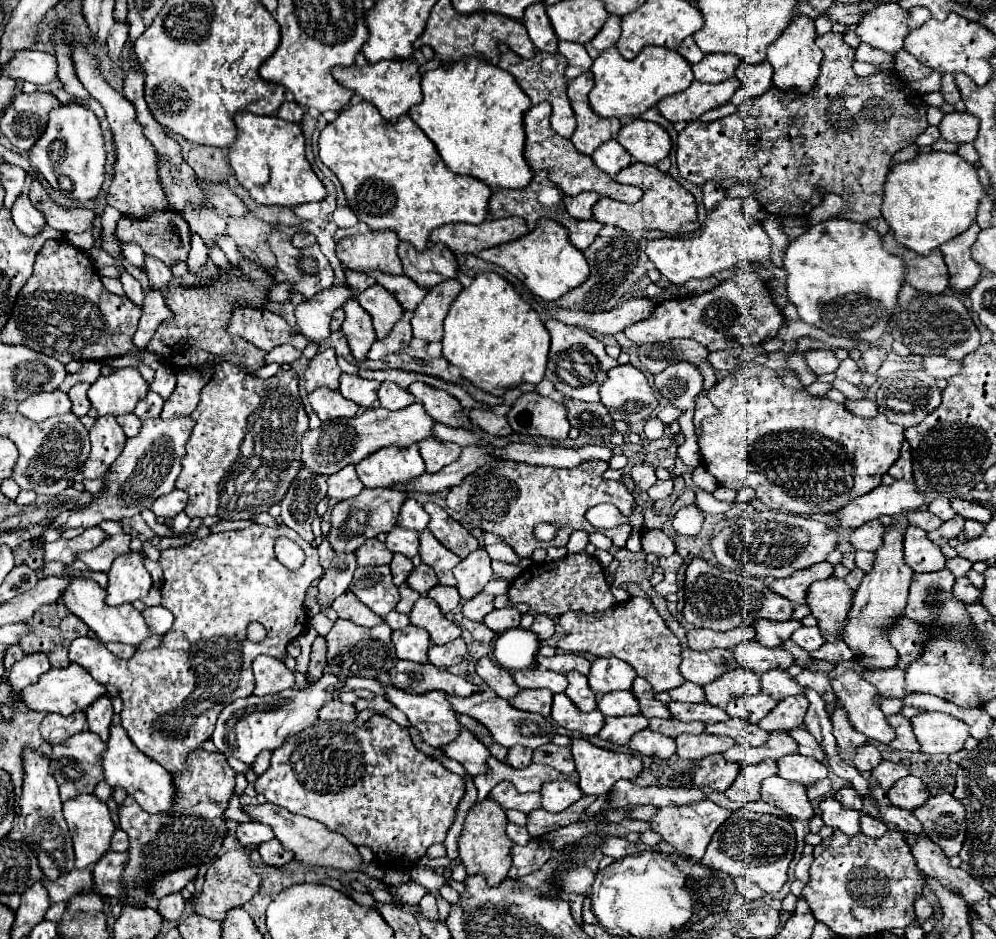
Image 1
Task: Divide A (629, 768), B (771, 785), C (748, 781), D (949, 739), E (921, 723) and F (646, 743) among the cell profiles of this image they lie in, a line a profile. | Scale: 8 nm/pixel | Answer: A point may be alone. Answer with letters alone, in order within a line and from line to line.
A
B
C
D E
F

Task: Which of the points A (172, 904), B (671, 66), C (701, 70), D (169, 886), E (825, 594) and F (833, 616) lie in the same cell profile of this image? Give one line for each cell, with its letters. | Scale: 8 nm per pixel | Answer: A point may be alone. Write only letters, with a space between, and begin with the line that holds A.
A
B
C
D
E F

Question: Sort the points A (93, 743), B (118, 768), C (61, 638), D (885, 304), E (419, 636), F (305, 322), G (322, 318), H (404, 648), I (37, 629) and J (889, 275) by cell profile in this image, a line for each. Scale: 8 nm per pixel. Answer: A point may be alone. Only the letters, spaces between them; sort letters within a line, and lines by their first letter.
A
B
C I
D J
E H
F G

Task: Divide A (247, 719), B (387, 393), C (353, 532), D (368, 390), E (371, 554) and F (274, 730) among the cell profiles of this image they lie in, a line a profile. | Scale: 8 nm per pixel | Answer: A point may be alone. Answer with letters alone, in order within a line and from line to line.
A F
B
C
D
E

